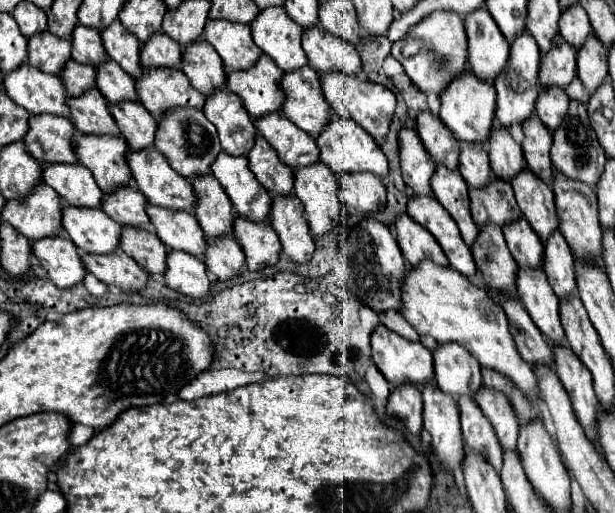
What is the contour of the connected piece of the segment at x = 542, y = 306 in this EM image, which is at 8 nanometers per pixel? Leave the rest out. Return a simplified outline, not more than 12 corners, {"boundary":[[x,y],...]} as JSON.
{"boundary":[[519,269],[519,299],[549,343],[567,345],[543,271]]}

